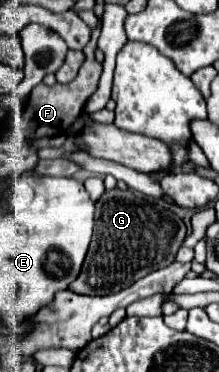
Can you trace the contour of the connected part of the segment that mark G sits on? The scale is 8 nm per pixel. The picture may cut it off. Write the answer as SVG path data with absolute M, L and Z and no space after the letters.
M115 187L111 191L105 191L95 203L93 239L91 239L83 269L81 269L79 277L71 283L71 291L81 293L81 295L109 295L109 293L123 291L125 287L139 281L143 275L171 265L177 255L177 249L183 245L183 241L185 241L185 223L173 211L145 201L141 195L137 195L131 189L121 191Z

